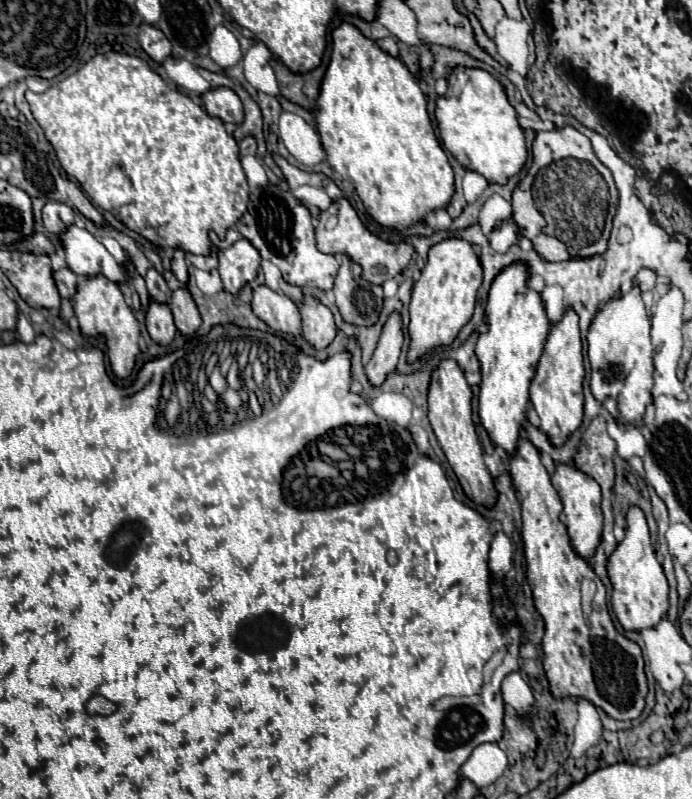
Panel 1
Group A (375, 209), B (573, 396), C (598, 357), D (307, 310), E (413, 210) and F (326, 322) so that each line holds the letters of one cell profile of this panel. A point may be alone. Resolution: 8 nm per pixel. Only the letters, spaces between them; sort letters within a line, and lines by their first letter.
A E
B
C
D F

